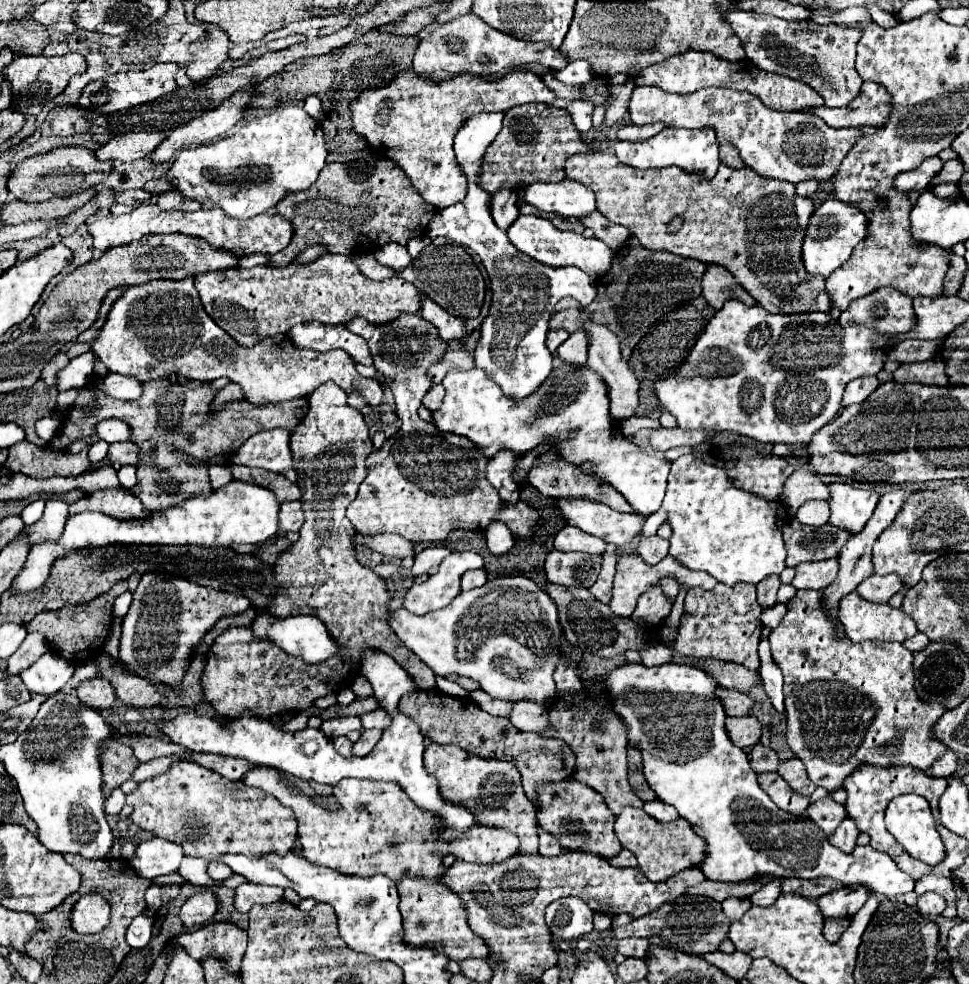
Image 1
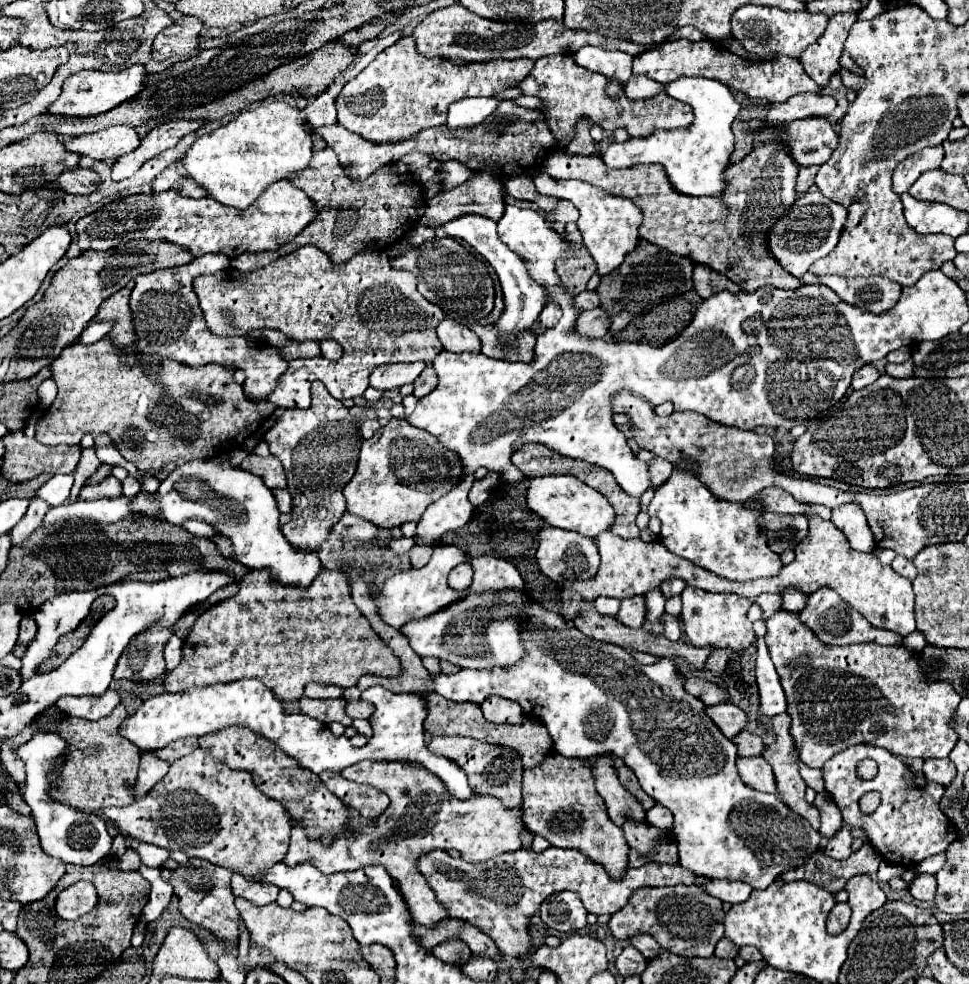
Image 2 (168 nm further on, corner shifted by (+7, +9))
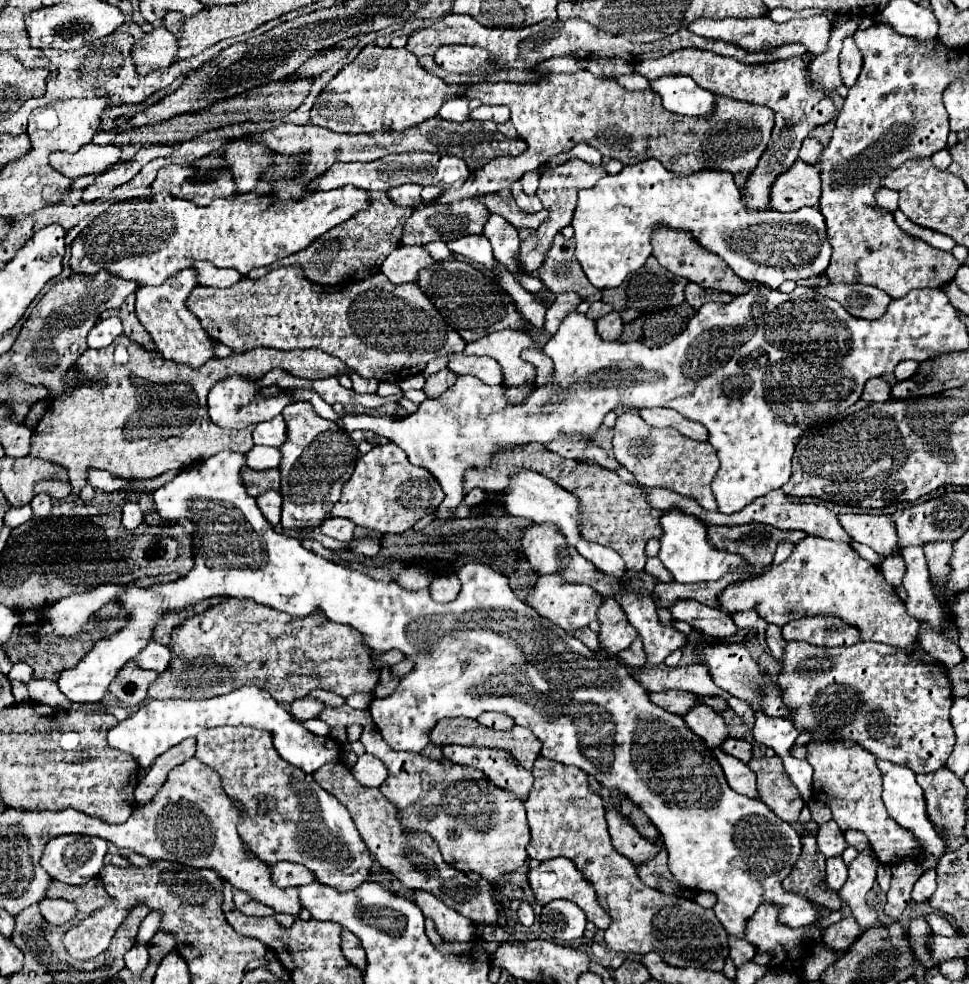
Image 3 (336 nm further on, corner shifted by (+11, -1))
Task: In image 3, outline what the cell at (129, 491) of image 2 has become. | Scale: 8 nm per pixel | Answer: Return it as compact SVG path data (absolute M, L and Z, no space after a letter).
M125 503L123 505L123 525L133 531L135 527L139 527L143 521L143 511L139 509L137 503Z

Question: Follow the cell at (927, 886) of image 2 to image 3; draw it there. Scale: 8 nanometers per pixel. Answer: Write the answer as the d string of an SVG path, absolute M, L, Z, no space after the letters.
M929 869L929 871L925 871L925 873L919 877L919 881L915 883L911 897L913 897L913 901L923 903L923 901L927 901L927 899L933 895L935 889L937 889L937 883L935 883L935 871Z

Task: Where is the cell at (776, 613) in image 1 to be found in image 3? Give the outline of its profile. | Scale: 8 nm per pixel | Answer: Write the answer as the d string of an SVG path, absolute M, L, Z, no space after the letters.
M737 611L737 613L731 615L731 619L735 621L737 627L747 629L747 627L753 627L755 625L755 621L759 619L759 615L757 615L757 611Z

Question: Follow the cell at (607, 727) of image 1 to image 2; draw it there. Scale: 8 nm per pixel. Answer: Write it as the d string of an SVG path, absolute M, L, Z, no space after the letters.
M597 755L597 757L589 759L589 765L591 765L595 785L597 785L597 793L605 799L609 819L615 825L621 825L625 821L625 817L633 817L637 821L643 821L645 809L617 779L613 757L611 755Z

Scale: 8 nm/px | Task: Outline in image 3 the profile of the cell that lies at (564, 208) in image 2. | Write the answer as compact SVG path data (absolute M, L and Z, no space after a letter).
M509 189L505 191L497 191L497 193L489 193L483 197L485 199L485 207L487 211L491 213L497 213L501 215L503 219L507 219L513 227L521 229L521 227L527 227L527 229L537 229L537 225L543 221L543 215L535 213L535 215L529 215L529 213L523 213L513 195L509 193Z

